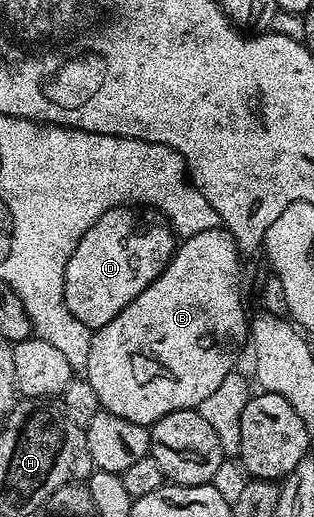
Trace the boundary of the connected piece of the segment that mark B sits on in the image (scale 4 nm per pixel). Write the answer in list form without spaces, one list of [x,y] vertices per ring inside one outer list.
[[[228,229],[208,230],[186,238],[174,249],[173,258],[165,265],[165,271],[150,286],[143,288],[143,292],[139,292],[139,296],[135,296],[135,300],[131,300],[131,304],[127,304],[127,308],[123,308],[123,312],[119,312],[119,316],[115,316],[115,320],[103,324],[98,330],[93,331],[83,376],[89,381],[91,388],[95,388],[95,396],[99,400],[101,409],[111,412],[115,416],[123,416],[123,420],[131,420],[140,426],[150,427],[163,416],[176,410],[200,408],[203,400],[207,400],[207,396],[211,396],[211,392],[215,392],[215,388],[219,388],[219,384],[223,384],[223,380],[227,380],[227,376],[234,373],[233,361],[236,360],[237,353],[246,345],[250,323],[247,314],[245,318],[245,302],[241,299],[240,260],[242,261],[237,245]]]

